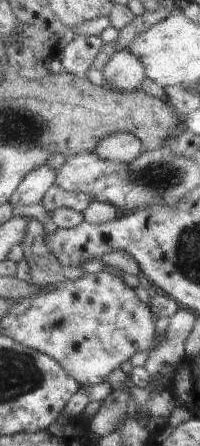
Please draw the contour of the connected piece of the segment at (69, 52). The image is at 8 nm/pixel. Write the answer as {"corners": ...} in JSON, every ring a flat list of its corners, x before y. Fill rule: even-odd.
{"corners":[[77,37,68,43,60,56,66,72,86,79,88,70,93,68,92,64,104,44,100,37]]}

